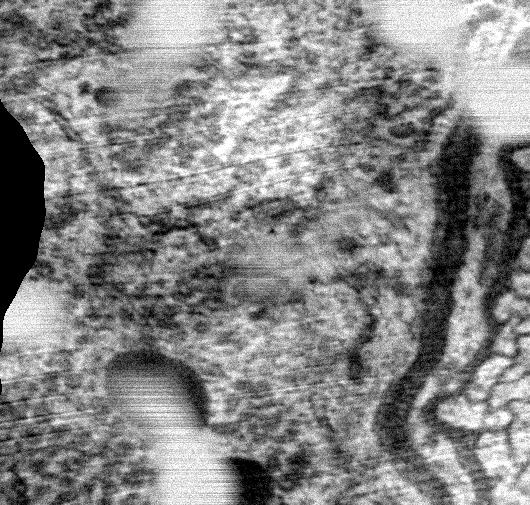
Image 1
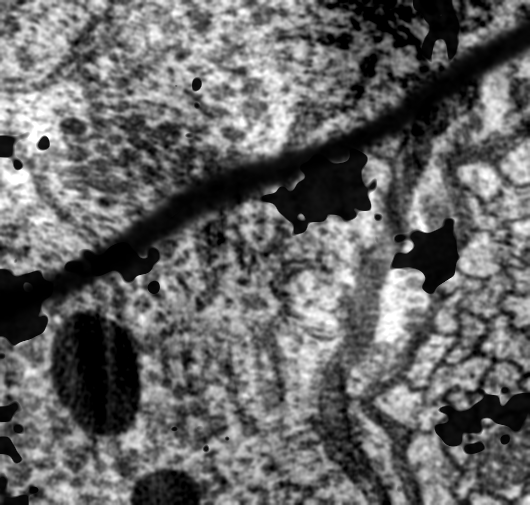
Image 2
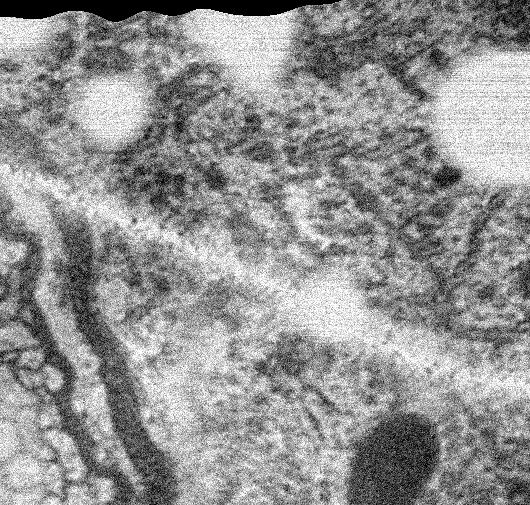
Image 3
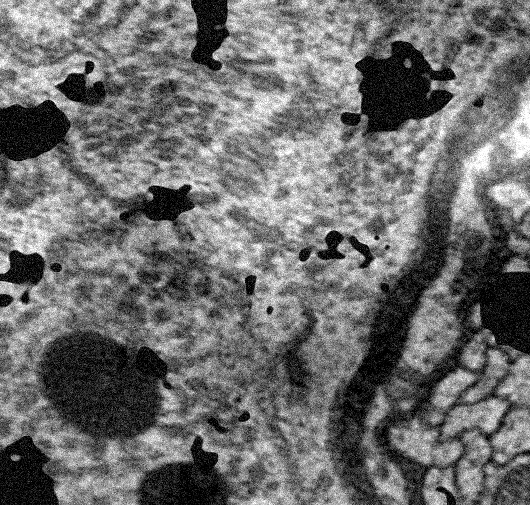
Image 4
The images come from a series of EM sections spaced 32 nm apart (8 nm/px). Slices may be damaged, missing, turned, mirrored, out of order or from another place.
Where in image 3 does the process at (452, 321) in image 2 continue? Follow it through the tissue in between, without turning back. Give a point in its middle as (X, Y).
(51, 417)

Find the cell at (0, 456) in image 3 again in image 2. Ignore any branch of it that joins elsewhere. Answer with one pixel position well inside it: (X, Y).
(504, 344)

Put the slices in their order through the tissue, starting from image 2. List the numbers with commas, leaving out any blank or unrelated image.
2, 4, 1, 3

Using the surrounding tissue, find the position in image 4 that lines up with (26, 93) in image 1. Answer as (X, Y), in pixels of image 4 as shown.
(4, 88)

